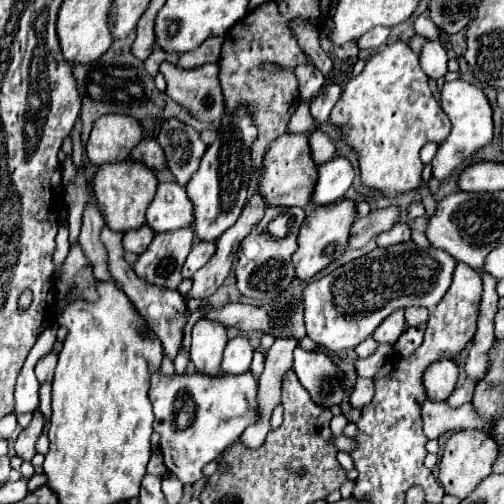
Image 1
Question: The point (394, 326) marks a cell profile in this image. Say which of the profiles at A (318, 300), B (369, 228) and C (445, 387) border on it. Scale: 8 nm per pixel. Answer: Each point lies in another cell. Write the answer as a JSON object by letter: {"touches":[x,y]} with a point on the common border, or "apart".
{"A":{"touches":[384,319]},"B":"apart","C":"apart"}

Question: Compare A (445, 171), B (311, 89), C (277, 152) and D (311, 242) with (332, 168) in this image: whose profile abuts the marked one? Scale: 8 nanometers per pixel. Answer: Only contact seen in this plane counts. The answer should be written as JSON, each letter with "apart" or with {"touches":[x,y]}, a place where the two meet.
{"A":"apart","B":"apart","C":{"touches":[314,184]},"D":{"touches":[327,205]}}

